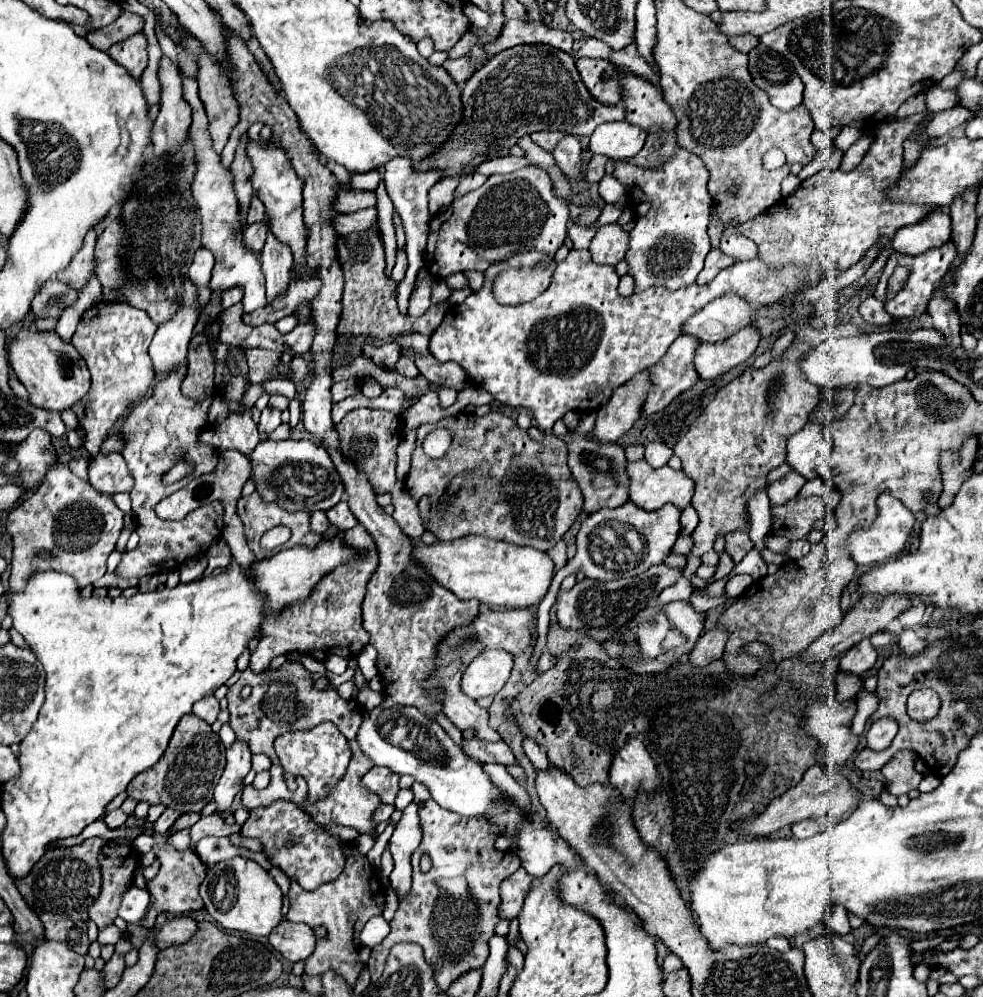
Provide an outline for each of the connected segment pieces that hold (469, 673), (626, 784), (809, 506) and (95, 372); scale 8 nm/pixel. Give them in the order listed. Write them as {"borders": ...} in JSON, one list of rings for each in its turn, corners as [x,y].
{"borders":[[[[484,651],[468,665],[460,687],[472,699],[496,695],[508,681],[512,665],[514,665],[514,661],[512,661],[510,653]]],[[[631,737],[614,755],[610,767],[610,781],[620,789],[624,801],[632,801],[636,789],[654,791],[660,783],[656,763],[648,755],[643,738]]],[[[796,497],[782,505],[770,505],[772,511],[772,535],[782,535],[790,541],[804,539],[814,523],[824,517],[822,497]]],[[[100,301],[86,309],[76,333],[72,335],[74,347],[84,357],[90,369],[90,391],[72,407],[78,417],[80,429],[84,429],[84,449],[96,455],[110,429],[126,417],[154,381],[154,367],[148,357],[148,345],[158,325],[148,317],[146,311],[116,301]]]]}

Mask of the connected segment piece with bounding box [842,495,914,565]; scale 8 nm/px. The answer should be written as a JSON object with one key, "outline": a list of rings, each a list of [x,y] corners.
{"outline":[[[880,495],[876,501],[878,505],[878,517],[856,531],[850,531],[850,535],[844,539],[844,555],[854,559],[858,565],[874,565],[888,561],[890,557],[898,555],[906,541],[910,539],[910,533],[914,531],[914,515],[910,509],[906,509],[900,501],[896,501],[892,495]]]}

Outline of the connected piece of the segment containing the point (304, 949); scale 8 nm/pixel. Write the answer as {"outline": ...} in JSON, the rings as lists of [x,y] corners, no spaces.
{"outline":[[[286,919],[270,933],[268,941],[290,963],[298,963],[298,961],[308,959],[314,951],[314,943],[316,943],[314,931],[308,925],[290,923]]]}

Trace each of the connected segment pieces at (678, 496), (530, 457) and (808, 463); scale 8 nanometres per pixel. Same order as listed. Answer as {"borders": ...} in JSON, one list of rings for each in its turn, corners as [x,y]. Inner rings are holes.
{"borders":[[[[640,459],[626,463],[626,473],[630,477],[628,495],[634,505],[646,511],[658,511],[666,503],[674,503],[678,509],[690,505],[694,481],[684,471],[674,471],[668,465],[654,469],[646,459]]],[[[490,411],[484,417],[458,413],[444,417],[438,423],[420,425],[416,431],[416,449],[412,451],[412,467],[404,481],[404,491],[416,503],[422,497],[428,497],[430,519],[424,527],[438,539],[446,541],[466,535],[486,535],[490,539],[528,545],[540,551],[548,551],[564,537],[582,513],[584,503],[580,487],[574,483],[568,469],[566,441],[546,435],[542,443],[536,443],[510,417],[496,411]],[[438,427],[450,431],[452,445],[442,459],[432,459],[422,451],[422,441]],[[460,473],[470,473],[470,477],[446,503],[444,513],[440,513],[440,497],[448,493],[450,481]],[[474,481],[482,481],[484,489],[472,493]]],[[[806,423],[802,431],[792,435],[786,445],[786,463],[804,479],[818,477],[818,467],[830,459],[832,443],[822,435],[824,425]]]]}

